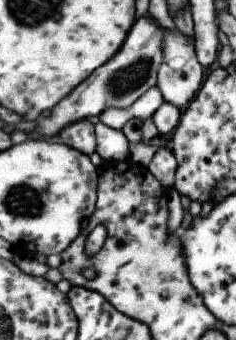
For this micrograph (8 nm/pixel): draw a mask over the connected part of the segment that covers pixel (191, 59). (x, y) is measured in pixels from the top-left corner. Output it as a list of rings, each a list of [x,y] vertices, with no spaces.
[[[163,29],[163,62],[156,81],[156,86],[163,95],[163,101],[181,110],[187,109],[204,84],[205,75],[205,69],[197,60],[194,38],[189,38],[177,30]]]

